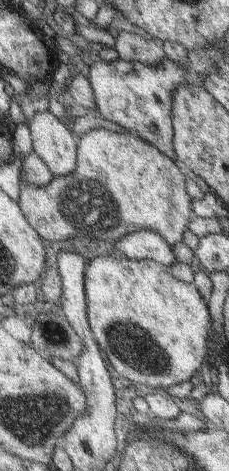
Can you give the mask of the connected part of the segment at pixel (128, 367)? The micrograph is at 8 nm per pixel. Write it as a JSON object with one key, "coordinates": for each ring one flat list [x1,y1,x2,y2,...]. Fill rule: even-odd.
{"coordinates":[[101,251,96,253,95,258,88,260,87,272,85,277,85,286,87,291,87,304,89,322,92,326,93,334,96,336,101,349,106,353,110,365,115,369,121,377,130,379,133,383,148,385,148,387,156,388,163,391,170,385,178,385,182,381,188,381,196,371,200,371,204,357,208,353,208,327,211,326,210,309,206,309,200,293,196,290,194,284,186,283,173,277,168,268,157,264,152,260,129,260,124,256,102,255]]}

